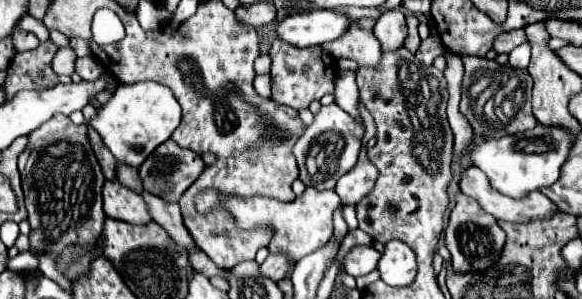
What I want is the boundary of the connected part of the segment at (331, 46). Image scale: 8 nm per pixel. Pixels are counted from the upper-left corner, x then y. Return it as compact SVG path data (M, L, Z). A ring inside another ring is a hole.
M352 21L344 35L340 35L336 41L324 43L322 49L336 59L342 57L354 59L358 65L370 65L370 67L376 67L382 55L378 39L374 39L374 33L362 29L358 21Z

